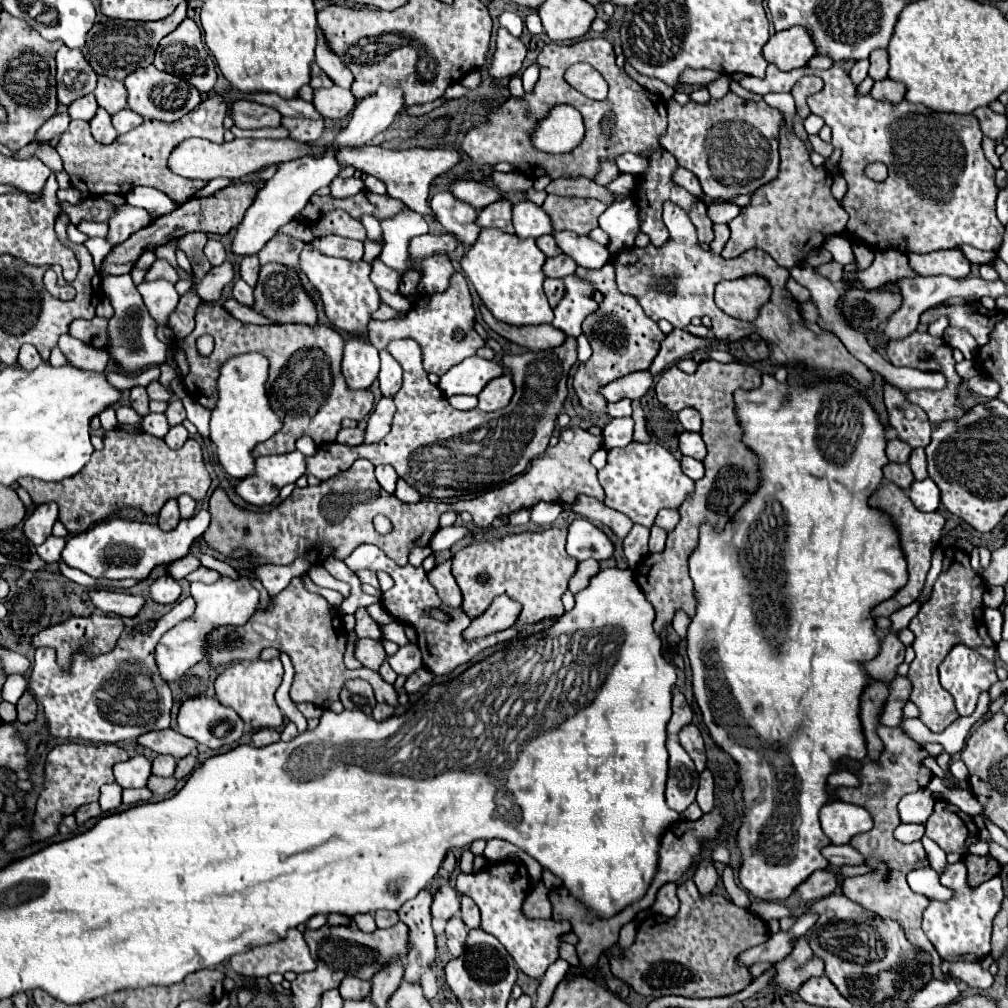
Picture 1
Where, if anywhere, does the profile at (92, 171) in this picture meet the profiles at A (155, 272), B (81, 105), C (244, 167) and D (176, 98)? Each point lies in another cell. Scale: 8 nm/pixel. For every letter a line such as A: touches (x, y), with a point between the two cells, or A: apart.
A: apart
B: touches (80, 119)
C: touches (181, 142)
D: touches (176, 119)

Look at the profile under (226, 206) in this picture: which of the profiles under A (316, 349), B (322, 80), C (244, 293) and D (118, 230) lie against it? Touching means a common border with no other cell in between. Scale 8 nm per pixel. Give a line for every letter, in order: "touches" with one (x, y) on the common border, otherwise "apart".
A: apart
B: apart
C: apart
D: touches (135, 231)

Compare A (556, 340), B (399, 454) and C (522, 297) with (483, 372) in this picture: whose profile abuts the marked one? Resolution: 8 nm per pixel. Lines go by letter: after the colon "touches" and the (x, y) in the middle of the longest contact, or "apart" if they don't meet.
A: apart
B: touches (442, 391)
C: apart

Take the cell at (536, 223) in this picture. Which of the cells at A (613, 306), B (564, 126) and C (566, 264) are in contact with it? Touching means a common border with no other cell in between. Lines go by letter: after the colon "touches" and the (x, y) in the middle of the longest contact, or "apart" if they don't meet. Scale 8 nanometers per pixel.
A: apart
B: apart
C: apart

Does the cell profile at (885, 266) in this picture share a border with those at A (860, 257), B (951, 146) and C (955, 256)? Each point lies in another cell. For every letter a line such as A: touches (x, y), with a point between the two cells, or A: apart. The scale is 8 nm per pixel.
A: touches (869, 266)
B: touches (892, 250)
C: touches (909, 265)

